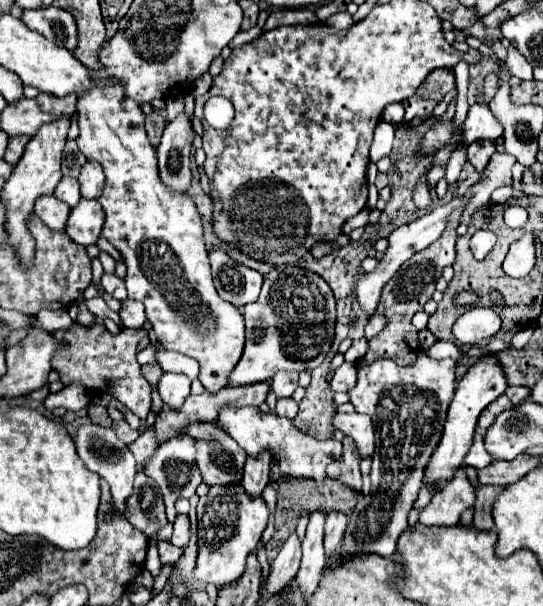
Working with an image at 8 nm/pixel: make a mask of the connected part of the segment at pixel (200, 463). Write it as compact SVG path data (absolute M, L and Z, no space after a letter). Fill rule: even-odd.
M194 422L190 430L182 430L178 436L190 436L194 442L198 442L196 466L204 484L224 486L242 480L246 452L216 422Z

